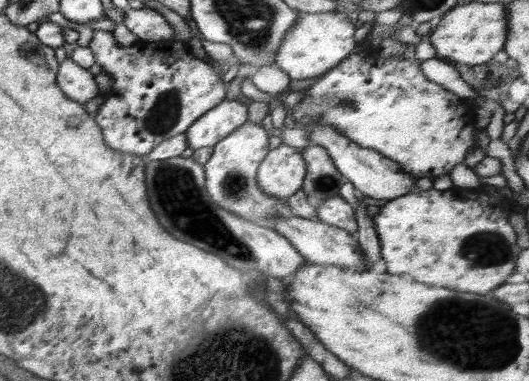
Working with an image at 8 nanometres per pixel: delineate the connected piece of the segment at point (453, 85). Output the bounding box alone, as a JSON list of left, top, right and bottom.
[418,57,486,101]

